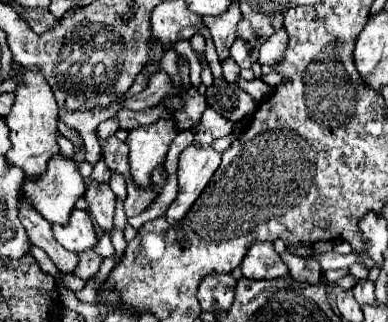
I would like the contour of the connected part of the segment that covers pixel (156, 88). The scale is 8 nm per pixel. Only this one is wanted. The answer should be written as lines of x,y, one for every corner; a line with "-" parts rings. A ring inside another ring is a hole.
158,73
158,75
154,75
154,77
150,79
148,87
146,87
142,93
138,93
138,95
122,101
120,105
126,107
126,109
132,109
132,111
146,109
146,107
158,105
158,103
160,103
168,93
172,93
172,91
174,91
174,87
172,87
172,83
170,83
170,77
168,77
166,73

